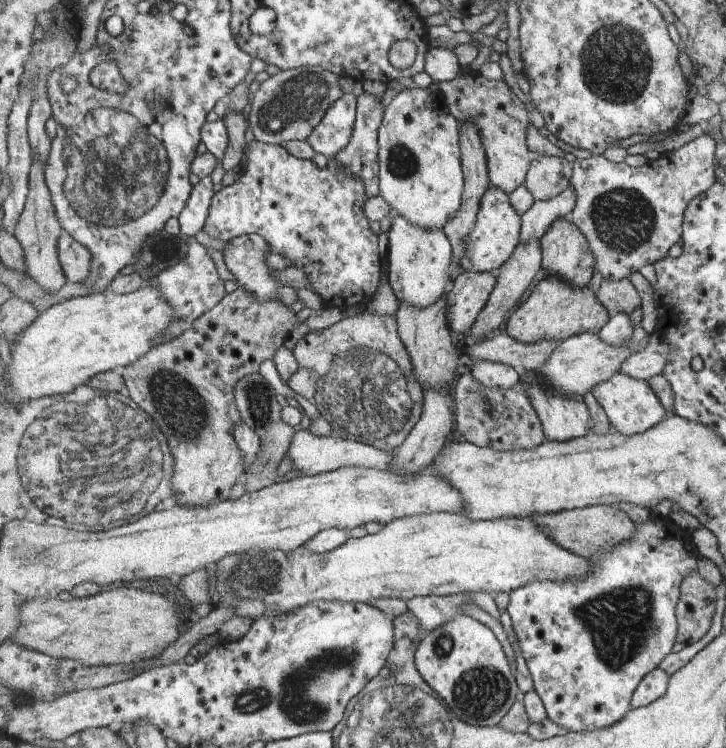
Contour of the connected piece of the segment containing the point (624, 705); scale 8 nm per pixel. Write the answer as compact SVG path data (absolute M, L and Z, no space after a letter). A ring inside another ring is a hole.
M656 516L649 522L638 525L638 531L628 543L618 545L614 549L608 549L600 553L599 557L593 559L593 564L596 568L583 579L565 582L535 581L524 587L516 588L509 593L510 599L508 600L507 609L510 612L512 625L517 634L528 670L532 676L534 690L539 693L543 704L546 706L548 718L558 726L573 732L598 731L623 720L627 713L633 709L632 700L639 684L673 652L673 646L678 642L677 608L682 598L682 582L691 571L696 571L697 560L687 550L687 546L685 546L687 540L677 534L679 530L675 530L674 526L671 529L669 525L671 525L671 521Z

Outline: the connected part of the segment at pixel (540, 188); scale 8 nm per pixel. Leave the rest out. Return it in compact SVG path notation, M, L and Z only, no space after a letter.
M535 156L525 183L537 201L546 201L559 196L570 186L573 173L573 163L563 157Z

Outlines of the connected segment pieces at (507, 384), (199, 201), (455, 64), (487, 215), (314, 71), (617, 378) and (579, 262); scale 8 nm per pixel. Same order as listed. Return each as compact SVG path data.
M479 361L471 368L471 374L486 387L497 387L509 390L521 382L521 371L512 366L491 362Z
M212 175L203 177L194 186L187 206L182 210L181 216L179 216L183 234L191 238L195 234L199 234L201 230L204 230L215 193Z
M431 47L426 54L425 72L433 80L434 87L460 77L463 66L453 50L445 47Z
M491 185L482 198L482 207L478 214L478 223L470 238L467 239L467 252L462 266L465 271L497 272L514 254L520 244L522 216L514 207L510 194L502 188Z
M319 65L280 70L271 75L251 98L248 120L255 138L284 146L292 140L307 141L328 108L345 94L341 82L342 78Z
M619 371L609 380L596 384L592 393L605 409L614 430L625 436L647 432L667 417L666 408L648 381L629 376L623 371Z
M570 217L555 219L541 240L543 251L542 268L548 275L557 275L574 287L589 287L596 271L596 256L583 231Z

